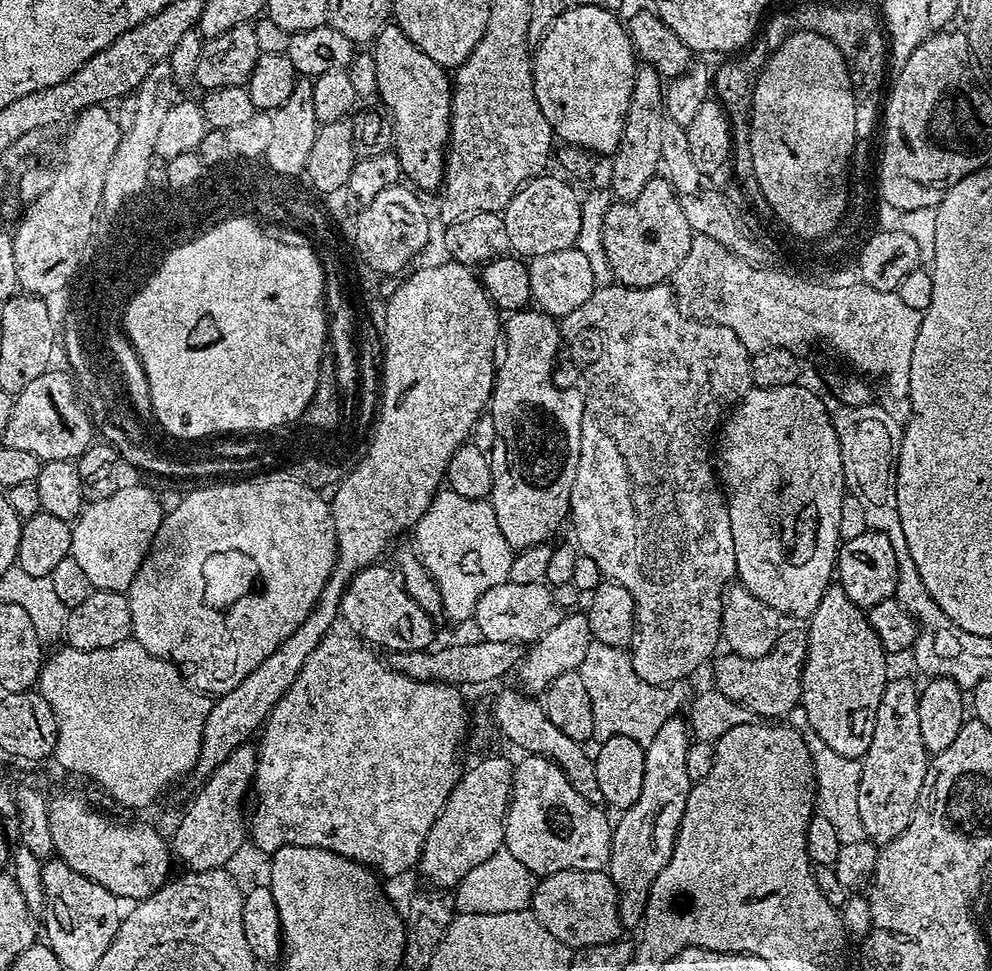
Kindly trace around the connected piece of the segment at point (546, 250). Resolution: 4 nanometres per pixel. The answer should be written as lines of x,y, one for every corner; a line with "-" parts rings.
541,174
525,184
502,213
506,234
510,237
510,249
517,257
531,258
576,247
578,230
582,226
581,197
576,197
575,190
566,181
548,175

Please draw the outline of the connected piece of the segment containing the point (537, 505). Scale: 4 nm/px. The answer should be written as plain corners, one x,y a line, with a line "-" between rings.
539,310
511,313
503,325
502,336
505,341
508,339
508,345
502,348
490,401
492,428
496,431
496,441
490,447
494,470
490,503
502,536
513,550
521,550
539,544
547,545
551,536
559,530
560,523
569,519
574,478
578,474
584,407
578,395
559,389
553,380
562,352
560,325
553,317

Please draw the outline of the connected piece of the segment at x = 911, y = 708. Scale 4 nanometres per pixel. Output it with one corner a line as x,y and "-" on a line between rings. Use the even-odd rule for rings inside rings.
889,679
878,706
874,742
870,742
870,750
862,758
863,774
858,788
864,832
876,846
889,844
907,830
930,780
930,753
922,740
919,706
918,684
916,688
912,680

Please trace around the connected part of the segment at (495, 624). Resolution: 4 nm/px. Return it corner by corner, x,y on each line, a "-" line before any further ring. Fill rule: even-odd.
543,583
532,585
499,584
482,598
476,607
474,624
480,627
479,635
490,642
514,642
521,646
531,646
541,640
562,618
562,610
554,602
552,588

